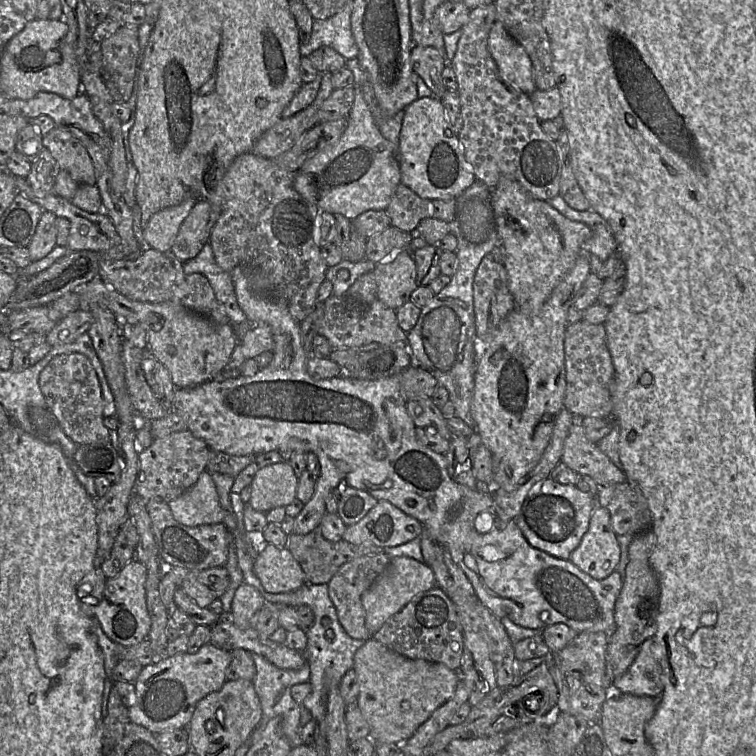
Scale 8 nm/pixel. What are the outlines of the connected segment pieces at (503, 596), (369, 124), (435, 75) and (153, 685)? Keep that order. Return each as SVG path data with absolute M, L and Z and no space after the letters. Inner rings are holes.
M239 265L230 272L230 276L234 285L237 302L242 311L245 313L247 319L253 325L267 324L270 326L274 341L274 347L272 350L273 359L268 366L260 369L253 376L239 376L223 381L211 380L190 388L176 388L172 402L172 410L183 418L186 424L186 429L190 431L194 437L203 440L211 450L235 456L256 456L270 451L286 450L303 452L306 454L313 452L316 454L320 462L320 474L317 479L315 491L312 498L304 505L303 509L295 517L292 534L305 535L320 524L322 517L326 513L326 499L330 492L338 487L342 487L343 485L356 488L369 493L378 501L385 500L390 502L406 515L417 519L439 545L445 546L449 550L453 561L460 567L470 581L479 601L499 619L506 617L514 624L528 629L544 629L545 627L555 623L564 623L574 629L577 633L597 631L603 631L606 633L612 632L615 627L614 606L623 585L622 576L620 576L618 571L612 572L603 580L595 580L586 573L582 572L570 560L559 559L542 550L532 547L514 520L502 521L497 516L496 505L491 494L481 493L476 489L471 489L453 481L447 471L447 460L445 454L438 454L418 441L415 432L416 426L407 411L407 401L401 394L399 374L377 380L353 379L347 375L340 375L331 379L313 379L306 370L306 353L301 344L300 322L298 322L289 313L287 304L284 300L274 300L271 296L264 295L262 292L255 292L253 290L251 272L252 270L248 266ZM482 512L488 512L492 515L492 528L486 533L478 532L475 527L475 519ZM465 555L470 555L475 560L477 570L472 570L466 565L464 561Z
M363 97L359 100L357 98L355 107L351 108L347 117L347 127L338 141L307 159L296 171L293 187L320 211L333 215L342 214L349 220L353 220L368 210L386 210L400 183L401 169L397 153L393 145L381 134Z
M413 45L410 59L413 72L431 89L432 96L441 99L447 88L442 79L445 60L440 52L433 47Z
M210 643L203 645L195 653L185 651L170 657L157 657L154 662L142 667L133 682L135 697L127 707L129 719L153 734L186 729L197 702L218 691L227 680L226 669L230 661L230 651Z

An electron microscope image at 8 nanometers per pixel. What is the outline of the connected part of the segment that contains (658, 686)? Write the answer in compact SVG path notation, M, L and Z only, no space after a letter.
M653 639L645 640L625 673L612 681L615 693L634 694L658 699L663 691L661 666L652 652Z

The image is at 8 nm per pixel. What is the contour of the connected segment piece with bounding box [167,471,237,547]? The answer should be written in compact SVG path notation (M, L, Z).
M204 471L196 483L182 495L167 503L174 519L185 526L223 523L233 535L236 547L236 520L233 512L224 510L211 474Z

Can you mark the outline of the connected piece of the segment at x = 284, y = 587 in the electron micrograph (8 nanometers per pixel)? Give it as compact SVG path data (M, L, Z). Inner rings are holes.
M262 546L254 559L253 570L268 593L295 591L306 583L300 564L287 547Z

